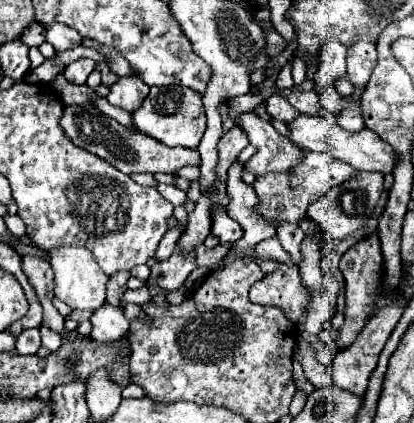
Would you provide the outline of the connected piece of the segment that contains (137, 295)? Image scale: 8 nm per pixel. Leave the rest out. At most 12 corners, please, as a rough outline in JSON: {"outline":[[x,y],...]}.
{"outline":[[146,286],[127,289],[121,306],[129,303],[143,305],[151,296]]}

